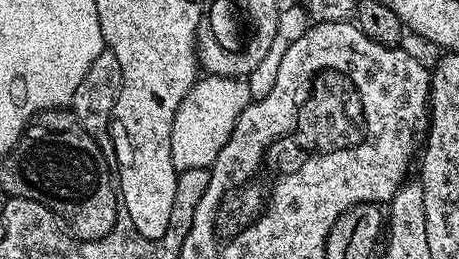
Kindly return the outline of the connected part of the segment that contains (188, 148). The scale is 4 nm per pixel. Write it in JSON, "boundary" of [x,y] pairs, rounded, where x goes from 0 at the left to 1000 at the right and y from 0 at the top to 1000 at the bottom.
{"boundary":[[[440,286],[407,375],[399,375],[373,483],[373,606],[388,664],[462,645],[503,498],[512,498],[512,467],[521,467],[521,436],[538,421],[545,390],[542,328],[532,301]]]}

